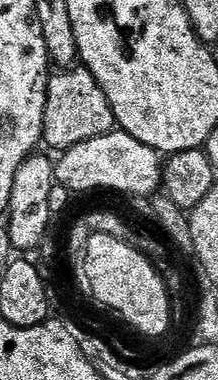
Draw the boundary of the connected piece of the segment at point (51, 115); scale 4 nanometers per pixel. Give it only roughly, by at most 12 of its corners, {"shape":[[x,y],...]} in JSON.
{"shape":[[84,64],[48,78],[41,132],[64,151],[112,133],[111,103]]}

